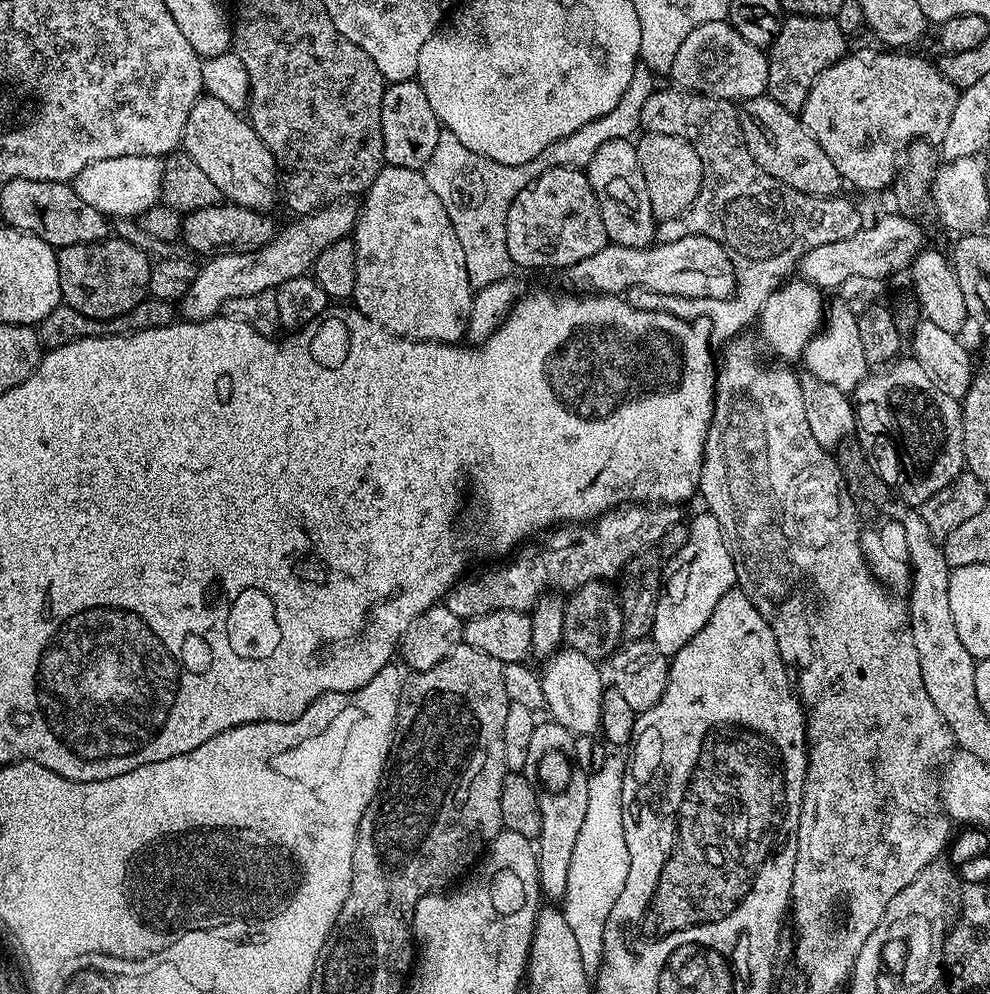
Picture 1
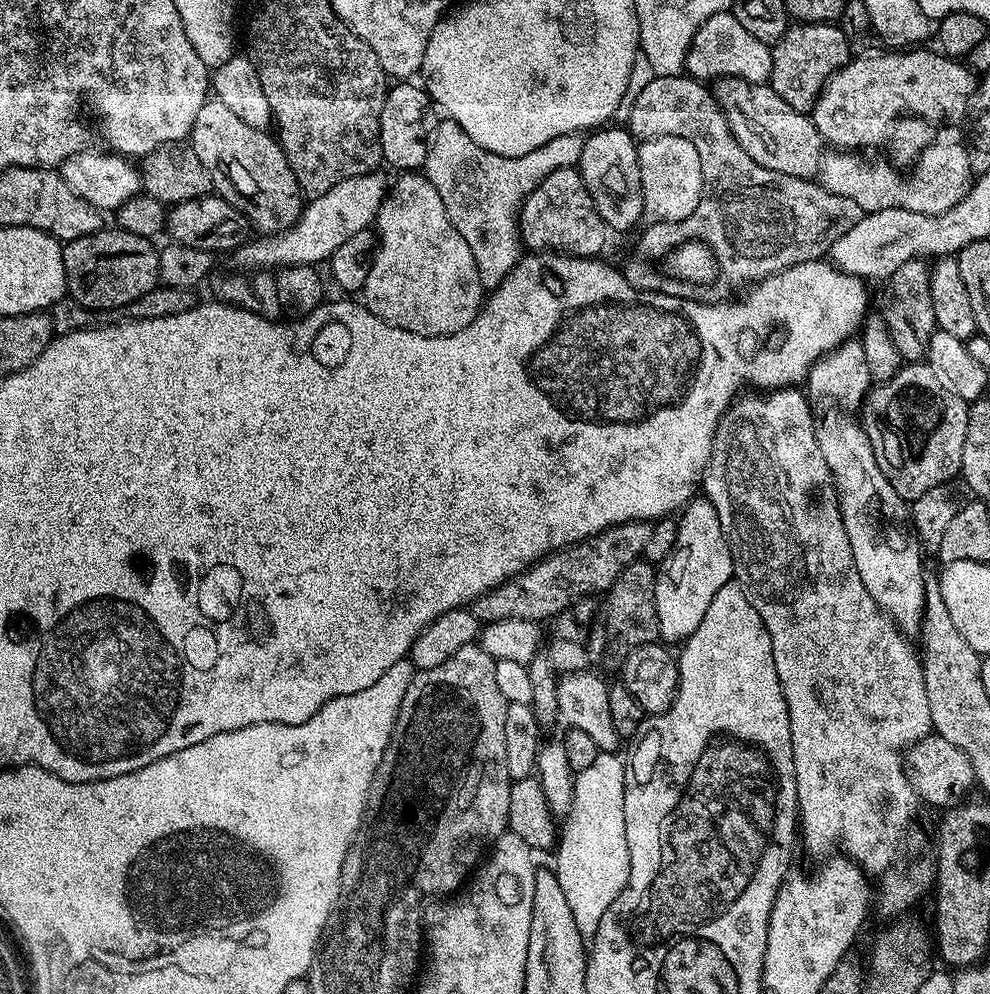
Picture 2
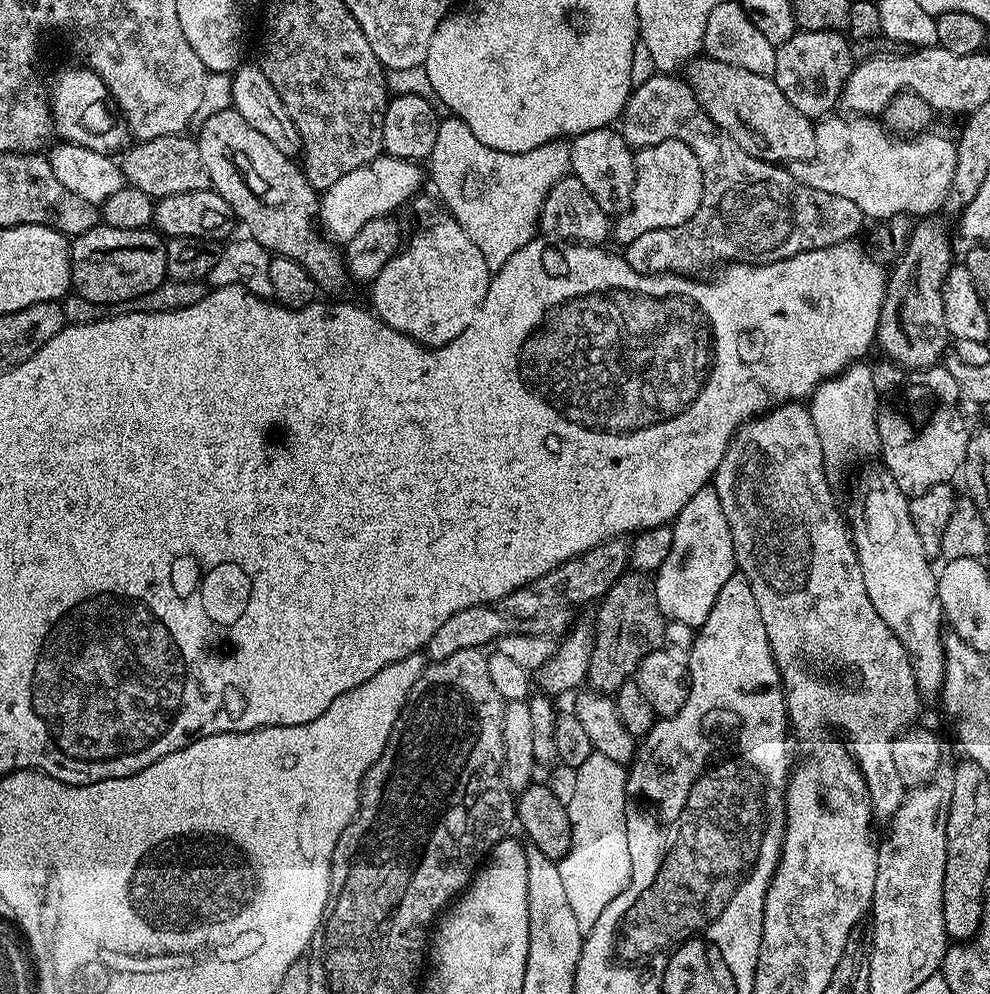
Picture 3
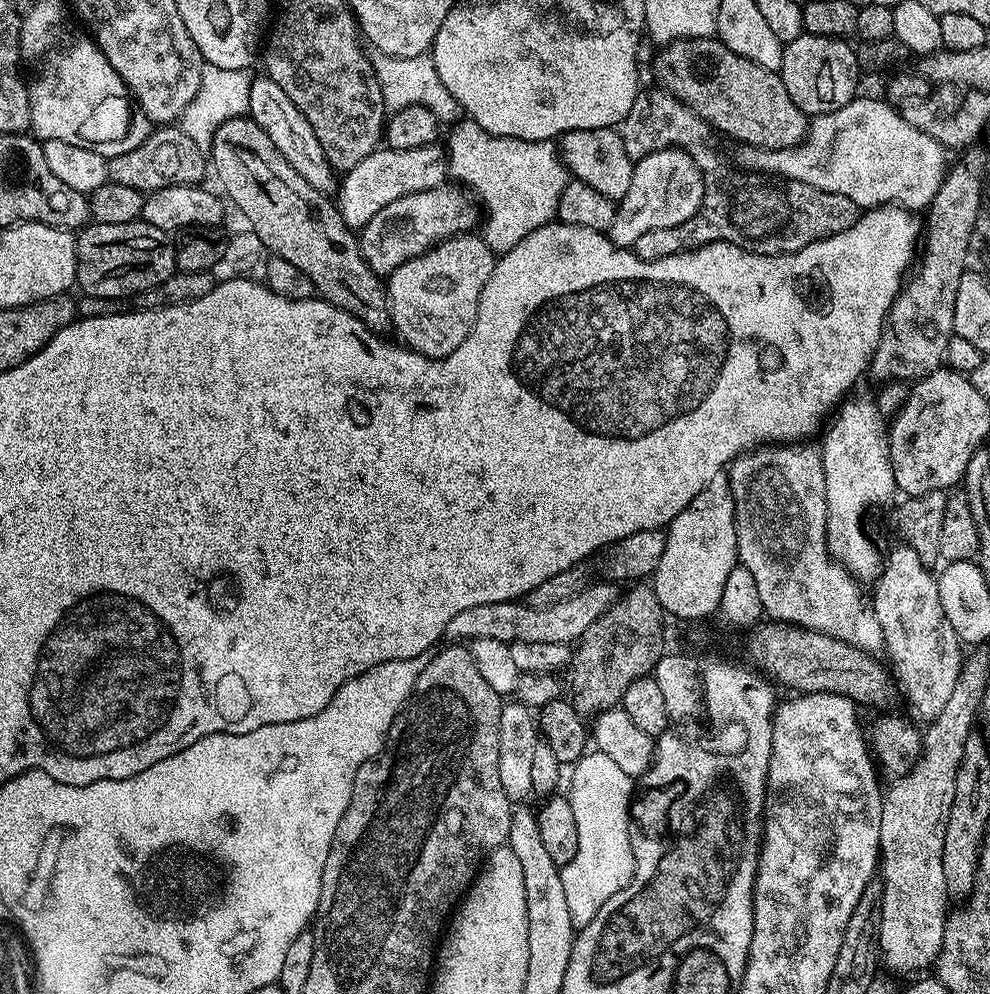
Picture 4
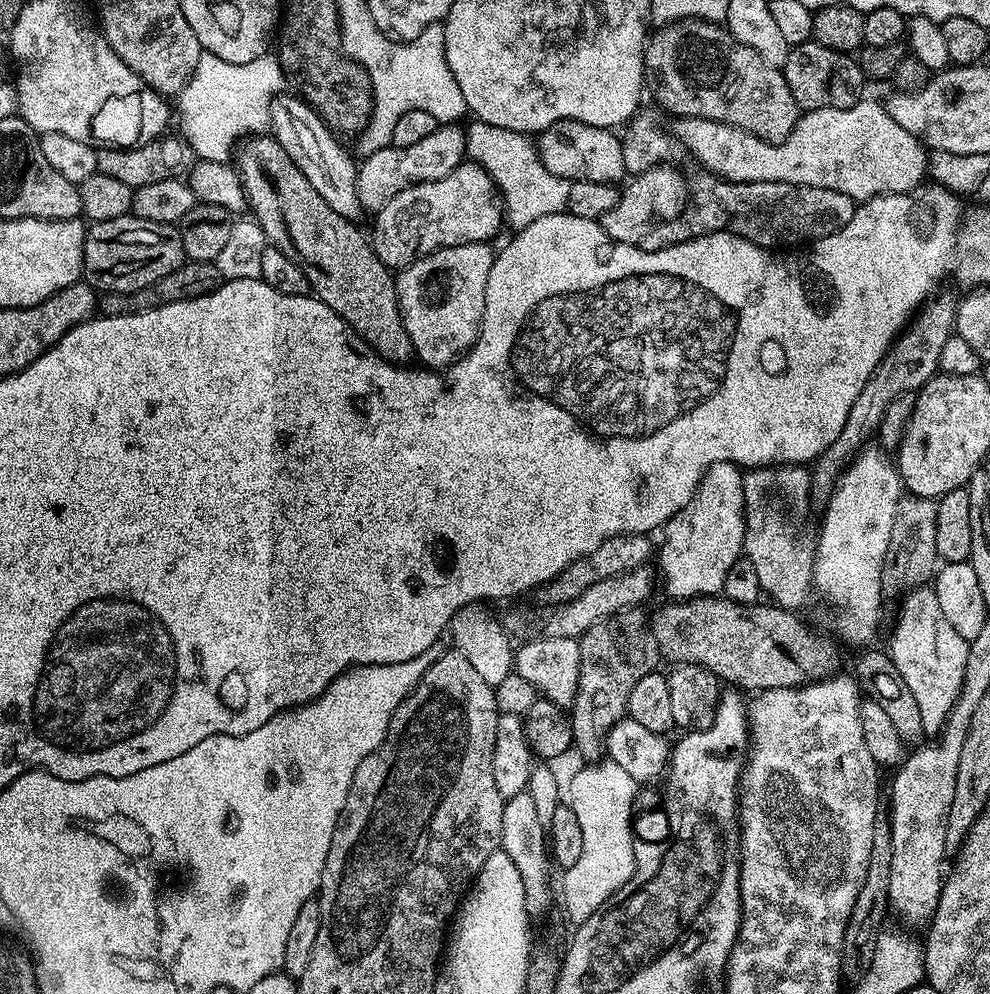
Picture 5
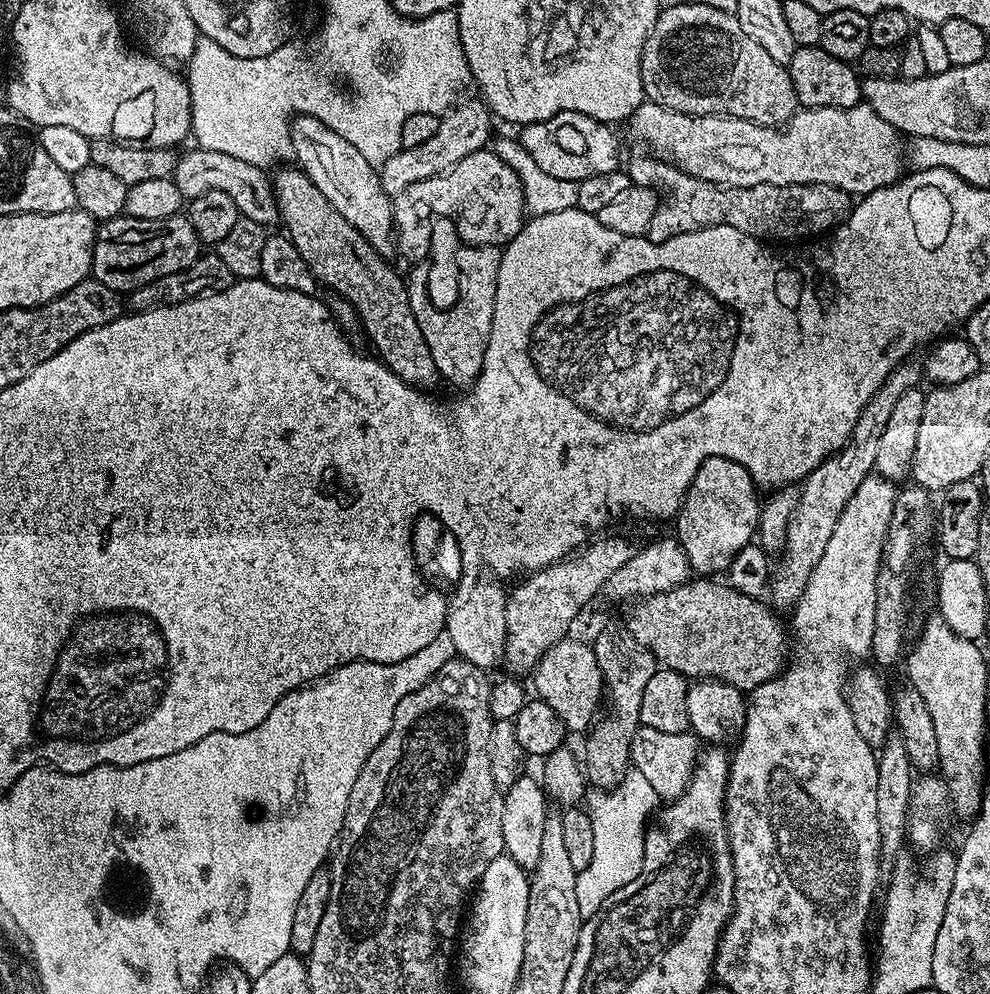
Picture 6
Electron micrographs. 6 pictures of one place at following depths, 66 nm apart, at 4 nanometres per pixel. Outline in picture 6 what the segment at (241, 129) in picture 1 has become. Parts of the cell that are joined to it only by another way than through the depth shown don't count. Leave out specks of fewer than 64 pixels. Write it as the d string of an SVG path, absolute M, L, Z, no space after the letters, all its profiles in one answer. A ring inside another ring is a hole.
M299 167L284 168L274 176L274 188L276 184L276 208L280 211L280 220L284 223L283 231L288 241L296 248L302 256L302 262L312 271L312 277L316 279L317 285L333 288L339 299L345 300L349 306L356 311L356 319L359 327L364 327L364 336L372 343L372 348L380 363L385 364L388 369L402 382L406 382L409 388L421 390L432 390L436 383L441 383L440 372L434 366L434 358L430 358L430 348L426 346L426 340L422 338L422 330L418 326L418 320L412 309L412 297L409 285L404 285L404 280L387 264L385 257L377 251L330 202L314 182Z

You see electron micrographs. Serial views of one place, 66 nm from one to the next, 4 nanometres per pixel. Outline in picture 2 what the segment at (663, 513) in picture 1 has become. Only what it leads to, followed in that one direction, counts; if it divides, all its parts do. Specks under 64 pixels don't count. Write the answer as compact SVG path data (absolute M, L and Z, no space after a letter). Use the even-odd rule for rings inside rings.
M631 520L614 524L590 539L560 548L537 560L526 571L512 576L473 601L470 609L479 621L485 623L508 617L536 623L544 622L546 618L553 619L574 601L601 595L611 588L618 574L643 555L653 531L649 521Z

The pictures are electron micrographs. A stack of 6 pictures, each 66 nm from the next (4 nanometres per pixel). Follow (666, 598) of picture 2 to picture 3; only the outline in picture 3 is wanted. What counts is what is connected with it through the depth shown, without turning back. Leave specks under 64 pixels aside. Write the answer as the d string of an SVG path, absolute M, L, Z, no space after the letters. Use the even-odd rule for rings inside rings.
M715 487L698 490L698 494L682 506L671 526L670 554L666 554L666 562L654 573L658 606L669 621L677 620L696 630L706 622L706 614L710 614L718 590L726 586L726 578L737 571L730 522L726 522L726 514L722 514L722 502L718 500Z

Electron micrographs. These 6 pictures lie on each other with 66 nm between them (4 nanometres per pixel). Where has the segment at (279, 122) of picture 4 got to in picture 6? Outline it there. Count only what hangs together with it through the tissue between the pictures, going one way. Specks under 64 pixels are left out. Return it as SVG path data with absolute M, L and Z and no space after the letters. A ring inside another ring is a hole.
M296 116L291 121L292 151L297 165L322 190L326 202L370 242L381 254L391 253L394 248L394 233L392 231L392 201L393 197L387 196L380 185L380 177L377 169L362 154L358 154L357 148L350 146L346 138L334 134L322 122L318 122L313 116Z

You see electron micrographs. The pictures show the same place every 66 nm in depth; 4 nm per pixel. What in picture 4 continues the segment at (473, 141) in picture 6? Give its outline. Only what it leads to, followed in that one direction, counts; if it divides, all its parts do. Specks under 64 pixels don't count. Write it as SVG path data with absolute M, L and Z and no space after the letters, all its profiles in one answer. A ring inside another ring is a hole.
M437 143L418 146L415 150L381 146L362 158L358 166L343 173L338 184L338 211L348 228L359 230L374 218L374 214L378 214L378 210L382 210L382 206L390 206L390 202L398 202L398 198L406 194L439 188L447 178L447 151Z

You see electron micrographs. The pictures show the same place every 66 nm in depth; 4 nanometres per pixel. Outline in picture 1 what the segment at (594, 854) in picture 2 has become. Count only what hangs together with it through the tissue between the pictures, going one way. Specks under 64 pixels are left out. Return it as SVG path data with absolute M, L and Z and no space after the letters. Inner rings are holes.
M608 754L601 768L589 775L586 816L582 818L578 840L574 842L574 854L570 854L570 874L566 877L566 894L562 897L564 917L570 925L570 934L574 934L578 951L582 954L582 966L589 974L595 974L604 963L602 934L606 930L606 918L610 918L610 910L614 910L614 902L618 902L618 894L622 894L622 886L626 886L626 878L630 874L630 850L626 850L626 838L622 834L622 786L625 771L625 757Z

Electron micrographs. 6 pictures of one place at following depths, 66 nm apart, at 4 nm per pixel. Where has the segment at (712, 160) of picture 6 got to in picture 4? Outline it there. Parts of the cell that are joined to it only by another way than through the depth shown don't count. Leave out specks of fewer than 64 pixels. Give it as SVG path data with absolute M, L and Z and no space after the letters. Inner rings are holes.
M857 98L842 110L815 117L809 123L807 136L793 148L766 150L740 144L737 149L735 163L749 172L781 176L818 186L818 190L830 190L830 194L842 194L860 210L886 204L909 210L927 209L946 175L946 149L930 134L910 126L907 118L884 98Z

